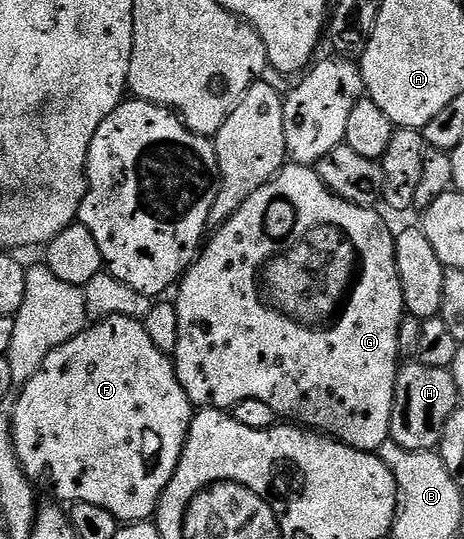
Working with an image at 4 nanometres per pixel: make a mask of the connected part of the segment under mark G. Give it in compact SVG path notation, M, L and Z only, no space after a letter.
M290 162L281 168L271 181L267 181L226 223L208 236L189 270L181 276L176 288L175 306L179 319L179 345L175 352L177 376L197 409L232 409L239 401L254 399L271 405L282 420L293 425L312 429L322 436L345 443L356 451L380 452L384 443L390 442L391 409L395 397L395 381L399 370L399 325L406 314L399 273L395 265L394 232L385 228L383 220L372 207L360 207L338 197L325 186L313 167Z

